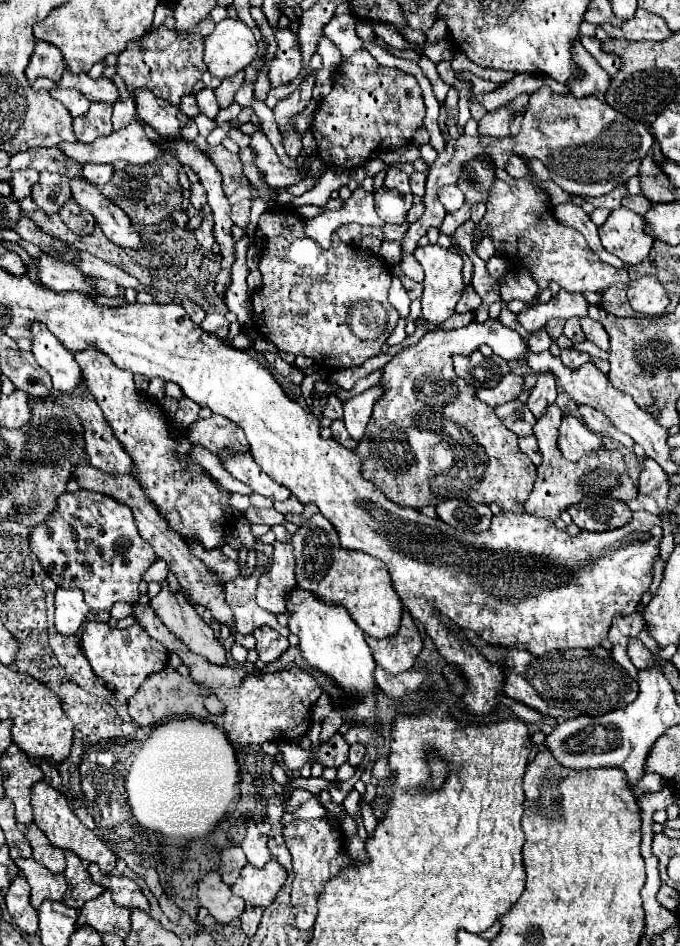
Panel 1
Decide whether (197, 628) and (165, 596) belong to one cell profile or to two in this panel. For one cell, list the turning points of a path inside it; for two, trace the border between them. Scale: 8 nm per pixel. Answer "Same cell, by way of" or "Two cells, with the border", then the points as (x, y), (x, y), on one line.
Same cell, by way of (186, 631)

